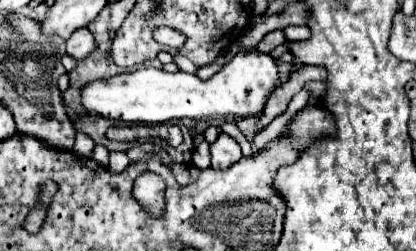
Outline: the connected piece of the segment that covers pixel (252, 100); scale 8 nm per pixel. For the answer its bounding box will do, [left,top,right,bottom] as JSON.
[81,51,279,125]

